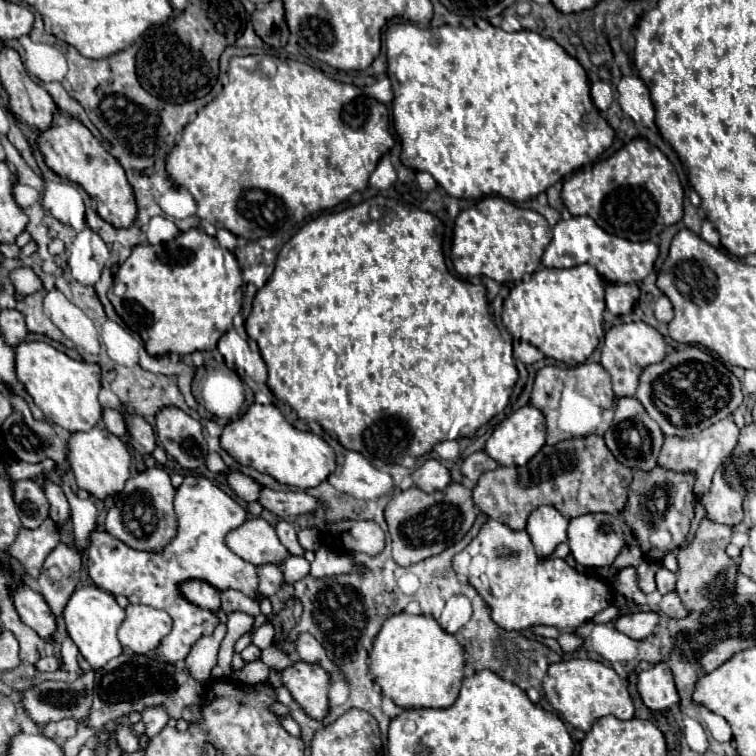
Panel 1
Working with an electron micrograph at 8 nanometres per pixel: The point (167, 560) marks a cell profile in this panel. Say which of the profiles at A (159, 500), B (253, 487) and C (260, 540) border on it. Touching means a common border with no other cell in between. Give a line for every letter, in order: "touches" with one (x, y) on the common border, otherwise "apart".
A: touches (149, 550)
B: touches (235, 498)
C: touches (232, 550)

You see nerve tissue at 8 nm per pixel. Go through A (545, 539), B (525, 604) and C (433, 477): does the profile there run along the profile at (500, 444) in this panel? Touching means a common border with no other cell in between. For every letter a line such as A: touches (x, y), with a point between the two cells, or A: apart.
A: apart
B: apart
C: apart

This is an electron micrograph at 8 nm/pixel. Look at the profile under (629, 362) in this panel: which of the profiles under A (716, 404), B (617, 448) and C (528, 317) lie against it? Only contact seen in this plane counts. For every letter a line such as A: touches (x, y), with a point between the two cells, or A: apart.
A: touches (647, 366)
B: touches (626, 396)
C: touches (603, 335)

